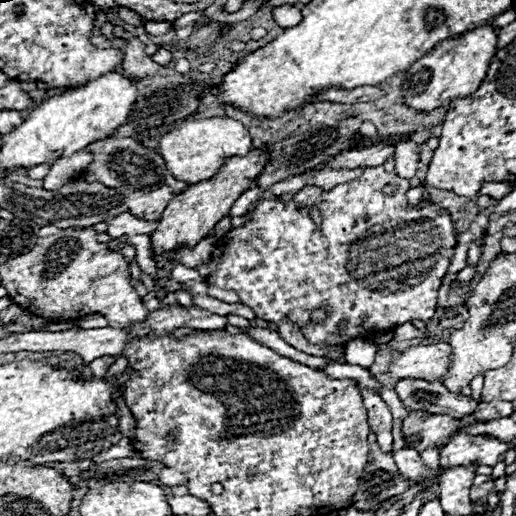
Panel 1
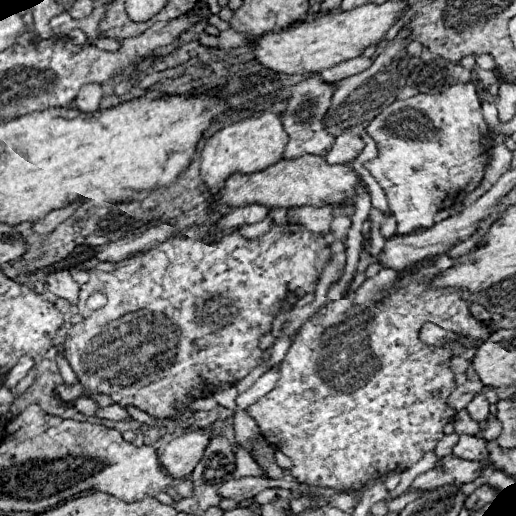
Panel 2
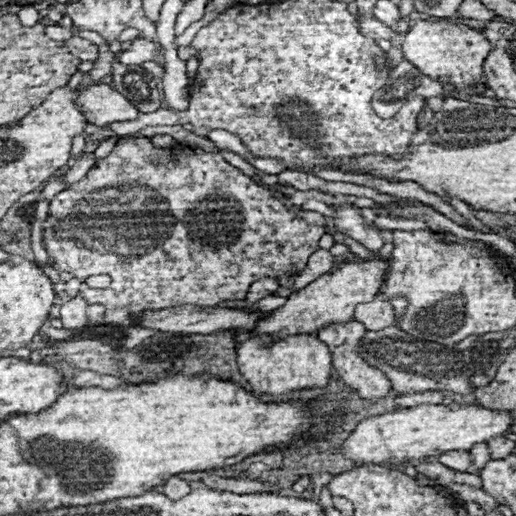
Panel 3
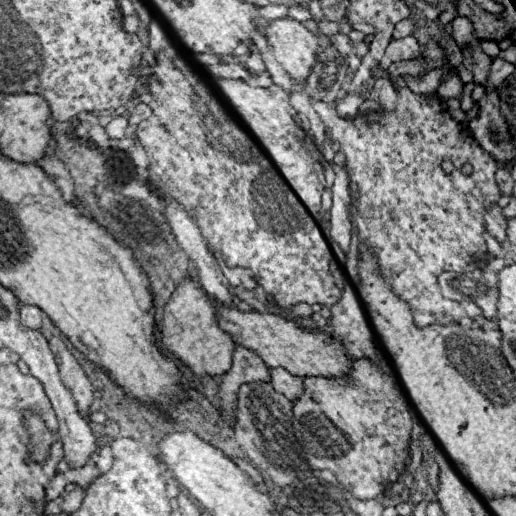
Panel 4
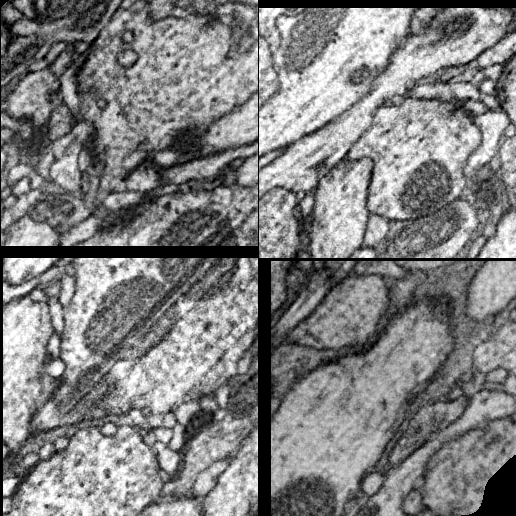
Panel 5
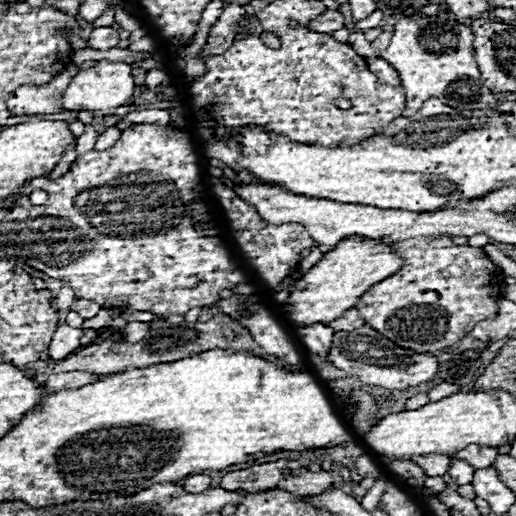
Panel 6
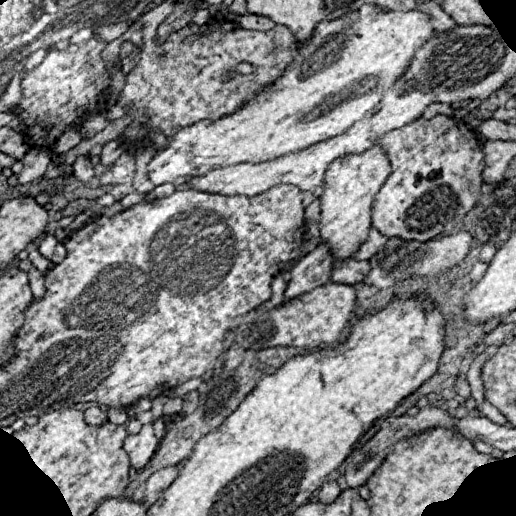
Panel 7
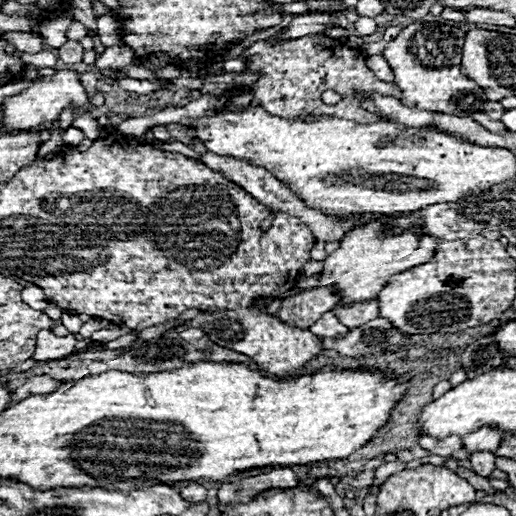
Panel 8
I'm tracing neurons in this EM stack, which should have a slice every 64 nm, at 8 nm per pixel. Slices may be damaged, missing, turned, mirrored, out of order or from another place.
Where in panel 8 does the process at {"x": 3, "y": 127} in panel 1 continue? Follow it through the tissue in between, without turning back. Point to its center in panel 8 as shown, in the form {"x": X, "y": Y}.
{"x": 446, "y": 446}

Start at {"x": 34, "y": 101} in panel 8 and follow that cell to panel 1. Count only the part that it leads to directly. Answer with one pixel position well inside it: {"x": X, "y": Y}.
{"x": 431, "y": 362}

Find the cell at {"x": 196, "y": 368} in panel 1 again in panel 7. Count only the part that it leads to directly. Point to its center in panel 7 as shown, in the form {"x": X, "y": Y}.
{"x": 179, "y": 82}

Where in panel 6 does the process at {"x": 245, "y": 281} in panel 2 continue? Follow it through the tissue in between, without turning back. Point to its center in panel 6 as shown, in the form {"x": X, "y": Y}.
{"x": 163, "y": 222}

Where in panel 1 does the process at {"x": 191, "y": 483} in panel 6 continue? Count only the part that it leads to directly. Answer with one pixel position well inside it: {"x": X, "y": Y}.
{"x": 285, "y": 16}

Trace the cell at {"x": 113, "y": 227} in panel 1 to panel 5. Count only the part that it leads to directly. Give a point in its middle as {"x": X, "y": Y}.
{"x": 379, "y": 228}

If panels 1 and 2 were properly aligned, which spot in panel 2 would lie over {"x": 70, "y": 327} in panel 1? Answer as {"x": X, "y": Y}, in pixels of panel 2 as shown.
{"x": 468, "y": 201}

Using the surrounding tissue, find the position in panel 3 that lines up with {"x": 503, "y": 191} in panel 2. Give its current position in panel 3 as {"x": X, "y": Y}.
{"x": 501, "y": 226}

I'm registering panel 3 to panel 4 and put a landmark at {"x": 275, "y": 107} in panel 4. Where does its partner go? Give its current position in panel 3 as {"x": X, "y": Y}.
{"x": 137, "y": 149}

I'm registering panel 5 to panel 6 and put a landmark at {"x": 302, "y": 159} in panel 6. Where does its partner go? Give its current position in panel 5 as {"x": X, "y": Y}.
{"x": 232, "y": 120}

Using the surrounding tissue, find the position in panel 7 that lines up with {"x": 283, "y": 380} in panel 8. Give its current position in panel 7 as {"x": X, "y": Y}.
{"x": 334, "y": 341}

